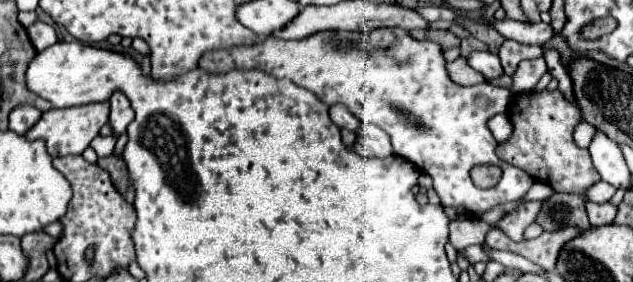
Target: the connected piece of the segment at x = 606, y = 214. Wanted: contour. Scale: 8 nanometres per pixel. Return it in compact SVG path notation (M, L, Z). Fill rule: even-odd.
M589 202L587 204L587 214L589 214L589 222L591 226L605 226L605 224L611 224L615 214L617 214L617 208L609 202L605 204L595 204L595 202Z

